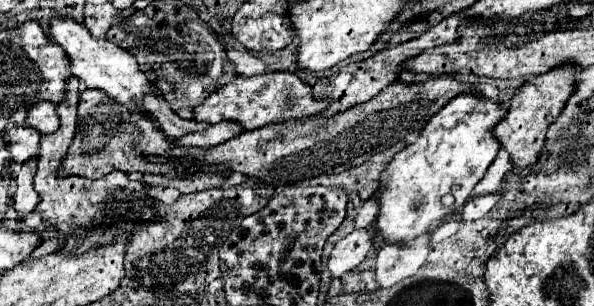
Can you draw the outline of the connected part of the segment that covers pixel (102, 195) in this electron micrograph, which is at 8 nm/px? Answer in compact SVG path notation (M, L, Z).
M69 76L65 84L65 100L57 104L57 114L61 118L59 130L53 134L47 134L41 138L41 154L39 154L39 168L35 174L35 190L39 192L41 202L37 204L35 212L41 214L41 218L47 224L61 224L61 222L79 222L79 228L73 232L77 242L81 244L87 238L89 226L97 224L101 228L115 226L121 228L127 220L131 222L133 228L145 226L145 216L153 208L153 200L147 196L147 186L137 182L135 178L129 178L127 174L111 172L109 176L103 176L99 180L85 180L81 176L73 178L59 178L57 168L61 160L67 154L69 144L73 142L75 136L75 126L77 126L77 102L79 102L79 80L75 76Z

